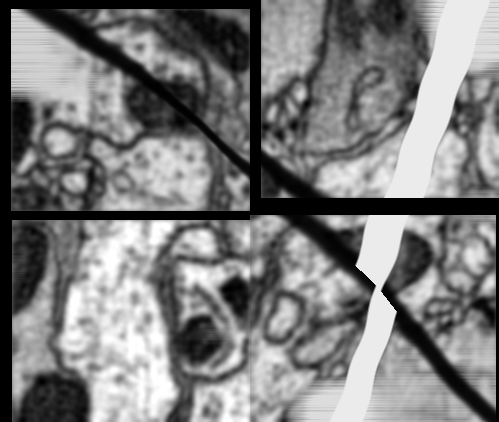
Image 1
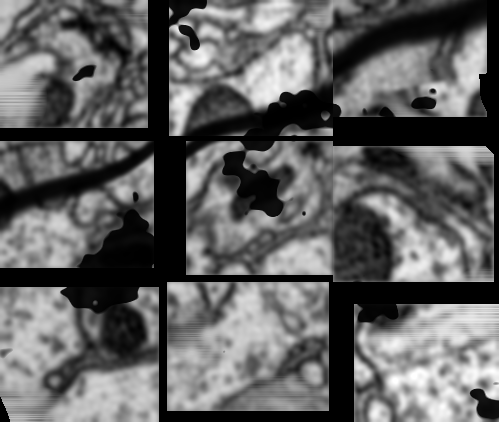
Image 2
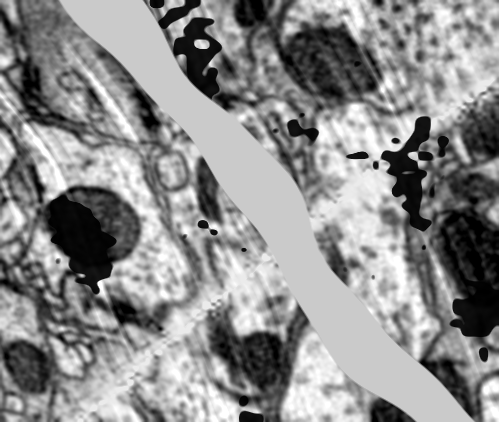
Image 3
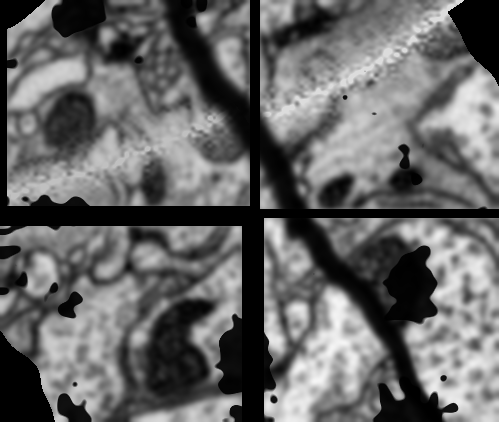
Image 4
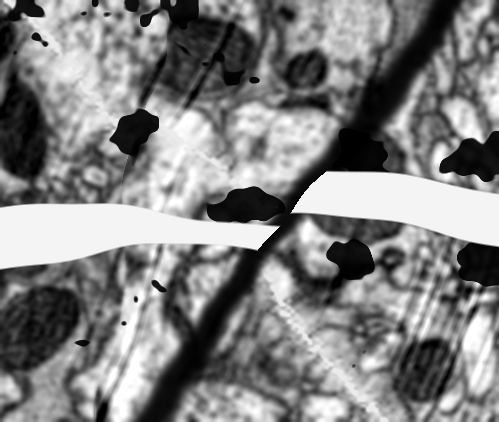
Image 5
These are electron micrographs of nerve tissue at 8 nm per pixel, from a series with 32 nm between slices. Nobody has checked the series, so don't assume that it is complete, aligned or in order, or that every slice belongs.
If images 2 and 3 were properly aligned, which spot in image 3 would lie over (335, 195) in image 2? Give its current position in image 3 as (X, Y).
(274, 63)

